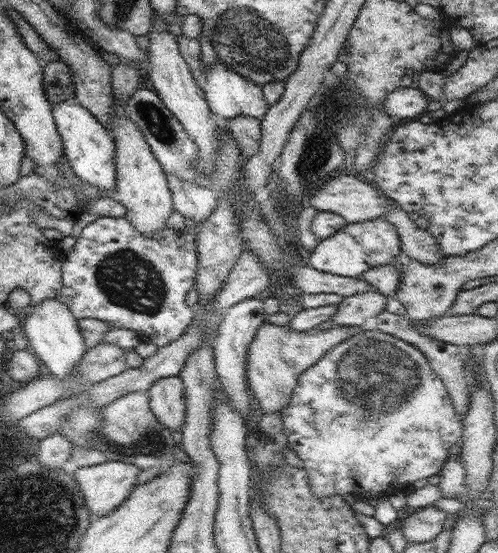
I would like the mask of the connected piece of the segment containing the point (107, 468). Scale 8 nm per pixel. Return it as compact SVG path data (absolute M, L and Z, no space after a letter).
M117 461L71 468L92 518L107 515L121 506L137 485L140 471L137 465Z

